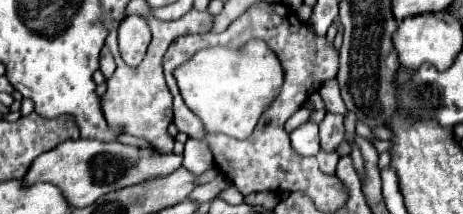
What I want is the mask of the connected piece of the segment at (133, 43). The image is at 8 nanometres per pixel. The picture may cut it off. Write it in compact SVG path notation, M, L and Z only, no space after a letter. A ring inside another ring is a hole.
M126 17L118 27L118 43L122 59L128 65L138 65L144 59L150 43L150 29L142 17Z

